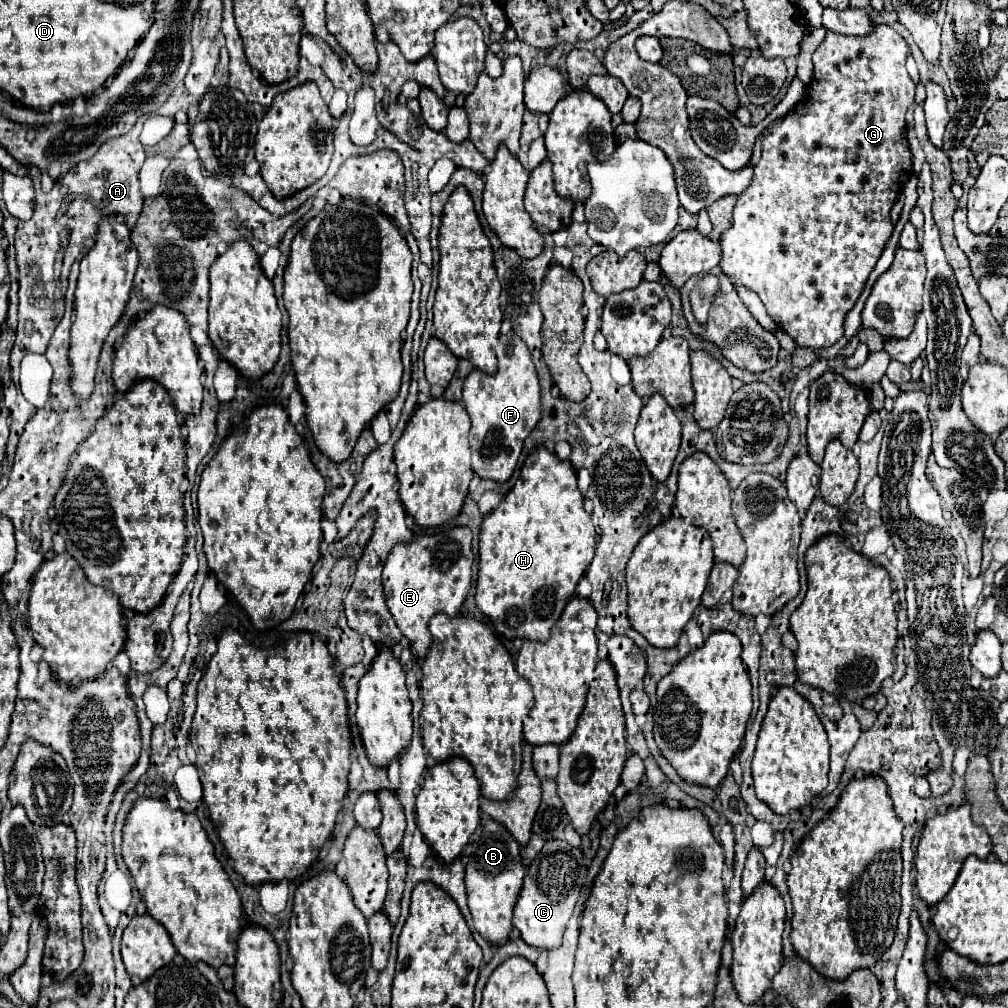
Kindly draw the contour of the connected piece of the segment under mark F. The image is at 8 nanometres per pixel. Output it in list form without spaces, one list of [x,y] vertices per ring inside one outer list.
[[[513,330],[499,336],[497,360],[499,368],[495,374],[485,374],[477,368],[469,372],[463,382],[463,404],[471,418],[469,446],[473,452],[473,470],[481,478],[505,482],[515,470],[525,438],[541,418],[541,402],[539,378],[531,354]]]

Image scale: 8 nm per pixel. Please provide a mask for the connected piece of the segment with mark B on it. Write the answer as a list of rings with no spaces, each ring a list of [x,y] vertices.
[[[487,820],[479,826],[479,830],[469,840],[469,860],[465,866],[465,884],[469,910],[473,914],[475,930],[491,944],[507,942],[511,932],[511,916],[513,906],[517,902],[517,894],[521,890],[521,882],[525,878],[525,866],[519,856],[517,840],[495,820]]]

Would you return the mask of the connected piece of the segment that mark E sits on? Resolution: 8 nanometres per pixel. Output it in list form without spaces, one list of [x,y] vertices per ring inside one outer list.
[[[455,526],[455,534],[419,534],[409,542],[399,542],[387,556],[383,566],[383,588],[387,606],[395,618],[403,636],[409,638],[413,652],[425,658],[431,646],[429,620],[437,612],[457,616],[471,586],[471,530],[467,526]]]

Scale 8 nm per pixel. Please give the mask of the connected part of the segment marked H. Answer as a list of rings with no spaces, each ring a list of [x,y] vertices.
[[[539,446],[533,456],[535,462],[523,464],[519,480],[507,492],[505,500],[483,518],[475,602],[505,638],[545,640],[549,638],[549,630],[561,616],[565,604],[571,600],[579,578],[593,560],[595,528],[591,514],[585,512],[585,500],[577,488],[577,474],[571,462],[559,460],[557,454],[545,446]]]

